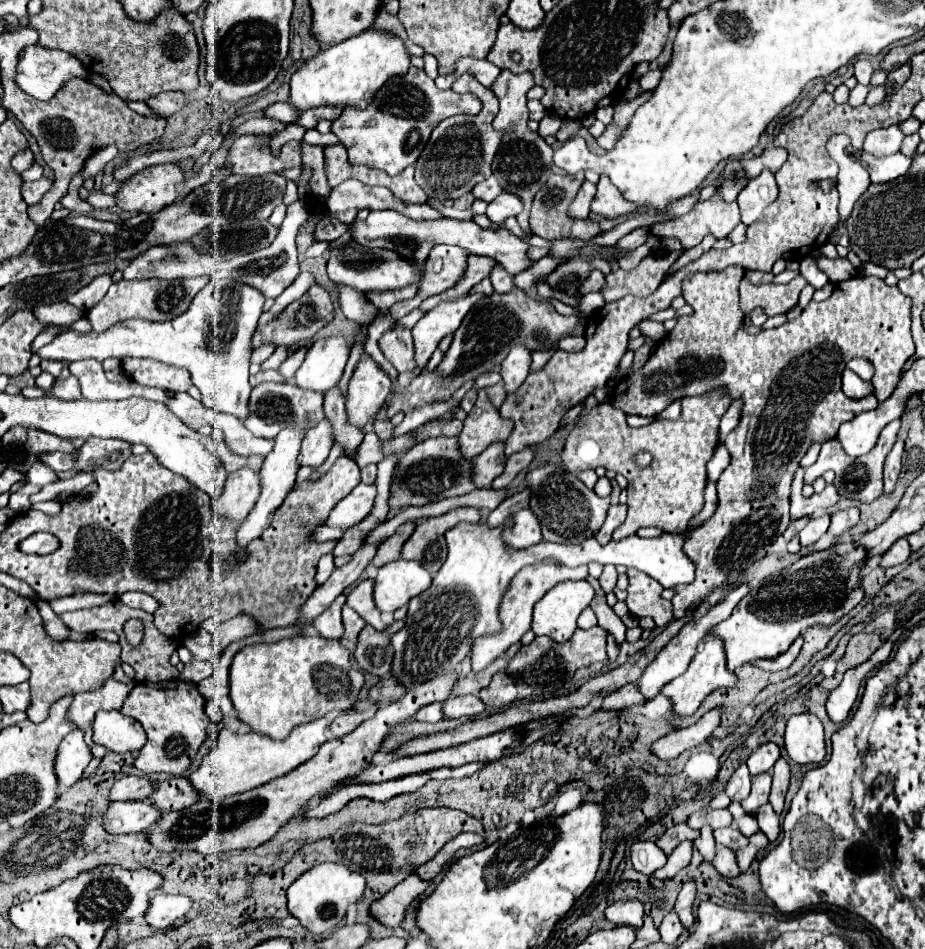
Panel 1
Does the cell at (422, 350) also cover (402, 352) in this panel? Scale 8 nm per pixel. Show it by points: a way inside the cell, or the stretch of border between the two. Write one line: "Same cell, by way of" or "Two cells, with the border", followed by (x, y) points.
Two cells, with the border (397, 373), (407, 372), (413, 370), (416, 367), (416, 363), (413, 361), (413, 336), (411, 330)

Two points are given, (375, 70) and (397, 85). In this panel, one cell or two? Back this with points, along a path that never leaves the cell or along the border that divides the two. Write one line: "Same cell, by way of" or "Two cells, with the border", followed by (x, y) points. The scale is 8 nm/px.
Two cells, with the border (344, 109), (355, 108), (365, 110), (376, 95), (377, 89), (380, 89), (381, 85), (384, 85), (389, 77), (405, 74), (411, 65)

